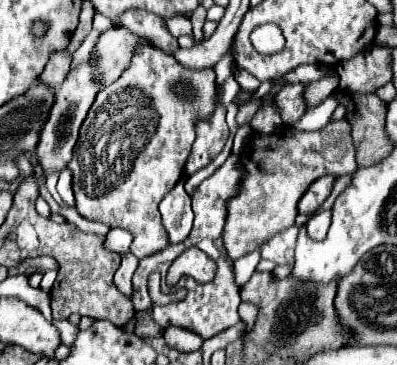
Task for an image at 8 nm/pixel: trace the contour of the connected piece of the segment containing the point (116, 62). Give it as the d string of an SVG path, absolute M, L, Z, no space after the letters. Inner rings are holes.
M115 27L109 29L105 33L101 33L97 45L93 47L93 55L97 57L97 65L103 77L103 83L109 85L115 81L115 77L119 77L131 63L131 57L135 55L137 47L141 47L143 43L151 43L145 37L139 37L135 33L131 33L125 27Z

